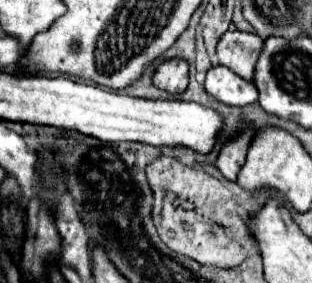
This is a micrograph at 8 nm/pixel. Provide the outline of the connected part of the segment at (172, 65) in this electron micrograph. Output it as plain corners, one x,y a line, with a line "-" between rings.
172,58
162,62
154,72
154,84
166,92
184,92
188,86
188,62

